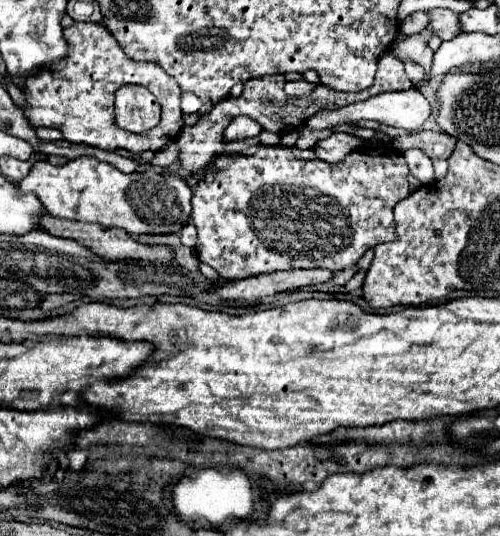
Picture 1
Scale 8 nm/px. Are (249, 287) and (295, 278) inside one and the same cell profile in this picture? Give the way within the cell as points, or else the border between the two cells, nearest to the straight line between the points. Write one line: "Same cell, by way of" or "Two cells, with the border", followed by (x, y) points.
Same cell, by way of (272, 285)

